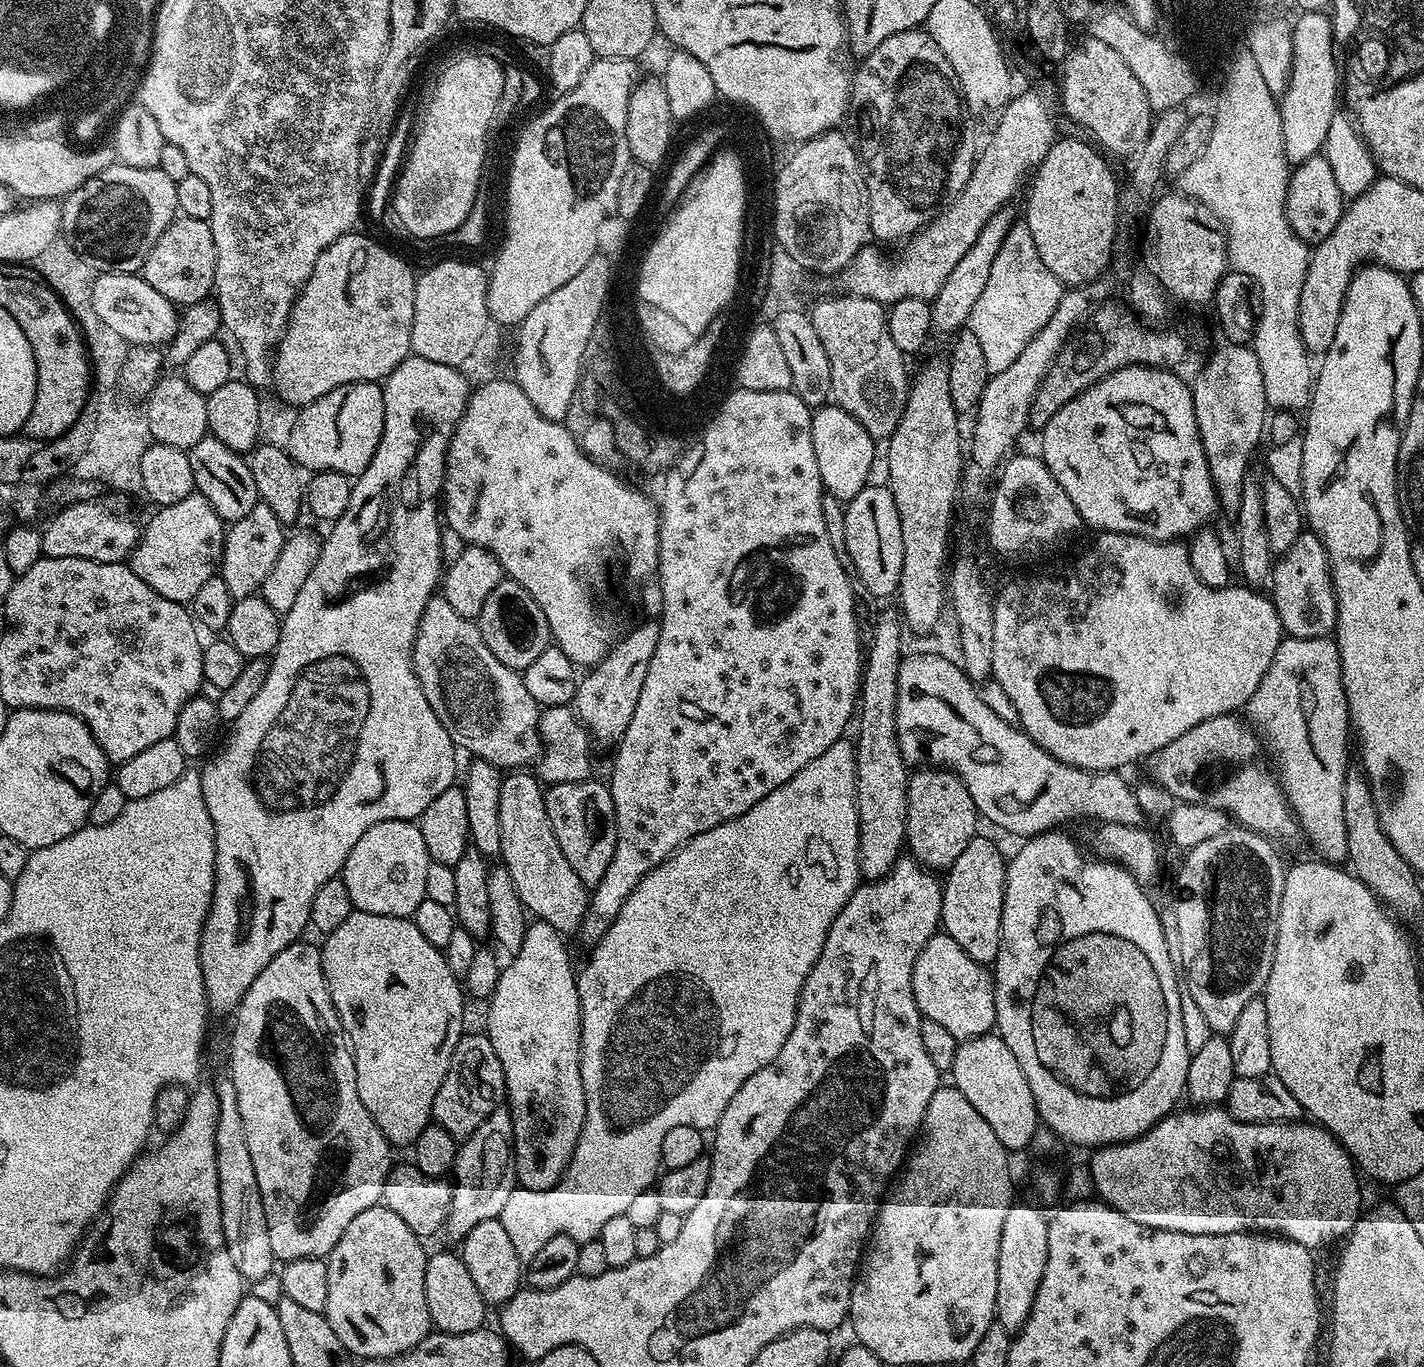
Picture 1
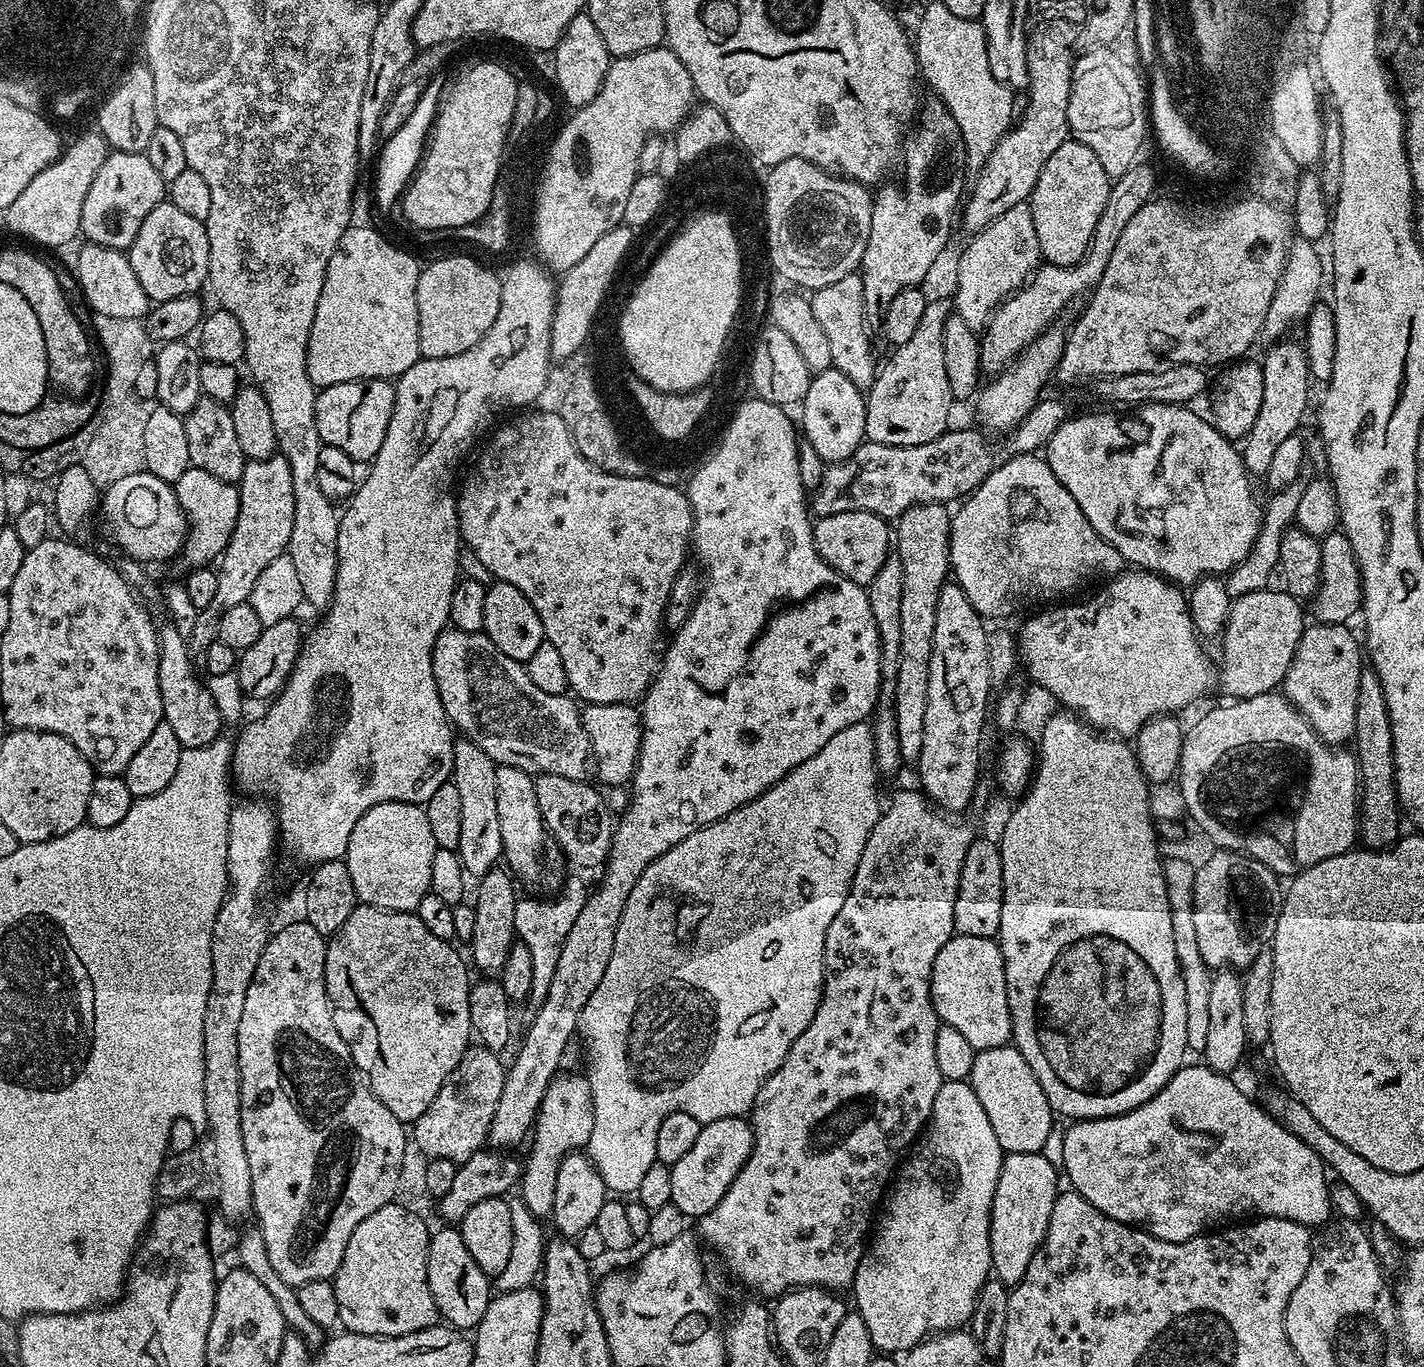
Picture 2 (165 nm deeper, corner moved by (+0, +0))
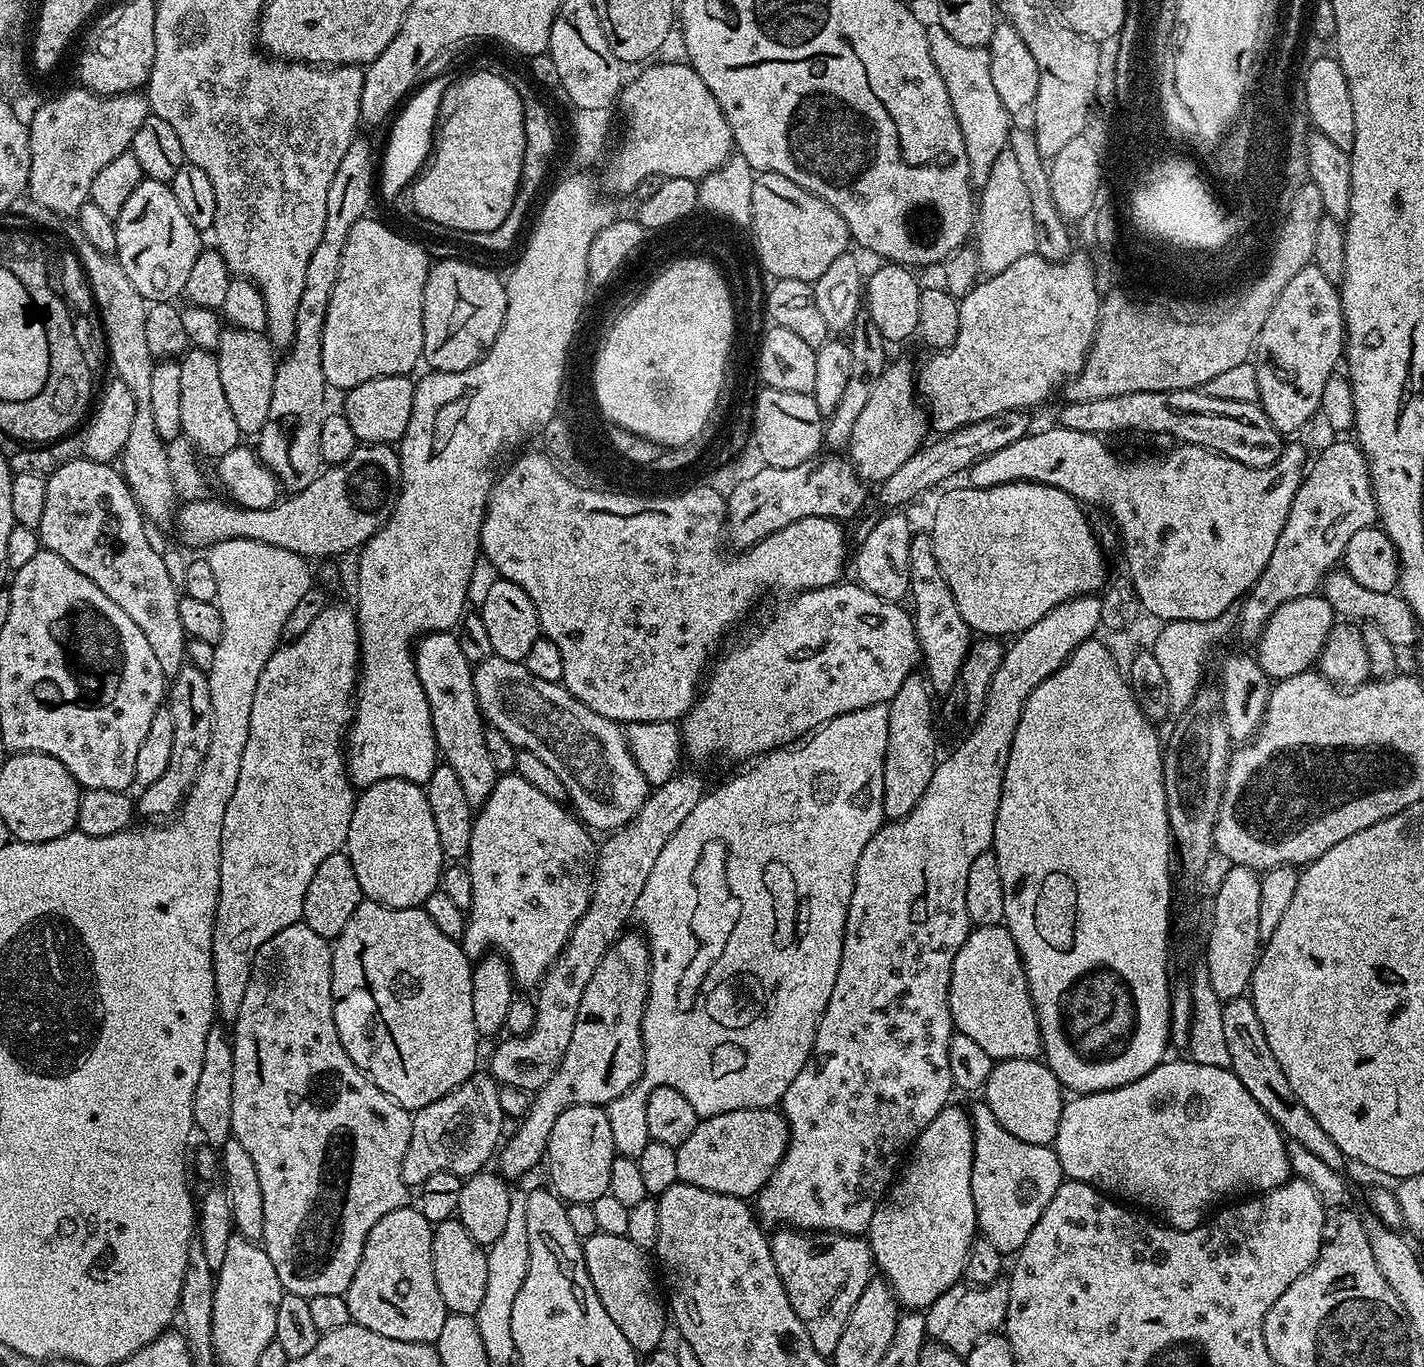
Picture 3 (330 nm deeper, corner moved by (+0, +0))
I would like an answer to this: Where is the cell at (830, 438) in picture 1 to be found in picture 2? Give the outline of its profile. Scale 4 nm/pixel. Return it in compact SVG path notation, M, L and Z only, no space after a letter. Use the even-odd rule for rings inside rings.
M830 367L824 372L817 372L808 381L808 389L802 401L804 408L804 428L802 424L803 439L817 451L821 459L828 464L837 464L839 460L848 460L854 450L858 450L860 444L865 443L866 414L868 406L865 393L846 374L842 374L837 368Z

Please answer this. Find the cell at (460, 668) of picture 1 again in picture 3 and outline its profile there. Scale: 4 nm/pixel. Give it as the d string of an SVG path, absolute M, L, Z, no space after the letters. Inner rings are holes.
M495 654L487 656L481 664L473 667L472 681L480 715L491 727L506 734L506 738L510 738L517 750L534 754L541 762L546 762L546 766L550 766L550 770L554 770L558 778L562 778L562 786L566 786L568 800L575 815L589 829L601 828L601 833L611 833L622 825L629 824L638 810L642 810L650 786L630 754L624 728L615 720L594 714L590 706L578 702L578 698L570 695L563 683L542 682L542 678L534 678L523 662L518 660L507 660Z

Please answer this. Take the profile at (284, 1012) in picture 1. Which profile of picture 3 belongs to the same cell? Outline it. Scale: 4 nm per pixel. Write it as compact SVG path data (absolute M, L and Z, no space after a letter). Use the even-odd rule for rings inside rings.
M306 923L291 924L286 926L286 930L278 930L278 934L274 934L274 938L266 941L252 959L246 994L242 994L238 1018L230 1032L234 1058L234 1090L230 1115L232 1136L238 1142L242 1142L242 1146L250 1153L250 1158L258 1170L258 1182L262 1186L264 1219L262 1247L270 1262L274 1262L274 1270L278 1270L278 1278L284 1291L307 1297L318 1294L343 1296L347 1292L350 1282L354 1282L354 1270L358 1270L358 1262L362 1262L362 1250L366 1246L370 1230L374 1230L374 1222L378 1222L378 1218L386 1218L390 1210L407 1205L410 1192L409 1185L405 1184L402 1178L402 1158L406 1158L406 1146L410 1146L413 1113L391 1100L348 1057L336 1029L336 1019L332 1013L333 1003L332 944L314 934L314 930L310 930L310 926Z

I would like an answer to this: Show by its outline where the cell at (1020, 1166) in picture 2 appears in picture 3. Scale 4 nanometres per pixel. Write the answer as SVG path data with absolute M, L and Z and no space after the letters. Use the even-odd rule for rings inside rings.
M977 1102L973 1108L970 1108L970 1119L972 1121L972 1137L974 1138L974 1162L972 1163L972 1193L974 1194L974 1210L976 1211L976 1226L982 1233L983 1239L994 1242L994 1246L998 1246L998 1250L1005 1254L1015 1254L1020 1251L1022 1245L1026 1242L1026 1238L1030 1238L1030 1230L1034 1230L1034 1225L1038 1223L1038 1218L1042 1218L1042 1210L1046 1210L1046 1206L1050 1206L1050 1198L1054 1198L1054 1194L1058 1190L1058 1186L1063 1184L1066 1177L1062 1166L1056 1157L1055 1147L1047 1144L1031 1144L1030 1142L1022 1142L1022 1138L1014 1138L1014 1134L1010 1134L1010 1130L1006 1130L998 1122L998 1118L994 1118L994 1114L988 1109L988 1105L983 1102Z

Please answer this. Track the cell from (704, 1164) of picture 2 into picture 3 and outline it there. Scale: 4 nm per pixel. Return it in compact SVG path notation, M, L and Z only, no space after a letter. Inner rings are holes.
M743 1108L726 1114L703 1117L697 1123L694 1134L686 1138L676 1149L678 1158L678 1181L690 1186L702 1186L702 1190L714 1190L718 1194L730 1194L741 1198L755 1197L762 1186L774 1174L776 1167L788 1149L788 1124L783 1111L771 1108Z

